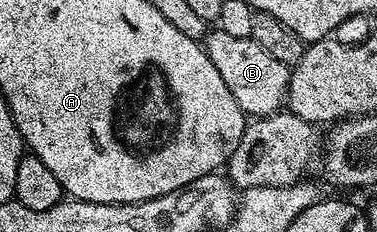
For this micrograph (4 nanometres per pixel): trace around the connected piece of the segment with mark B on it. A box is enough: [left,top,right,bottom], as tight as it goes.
[203,30,290,117]

